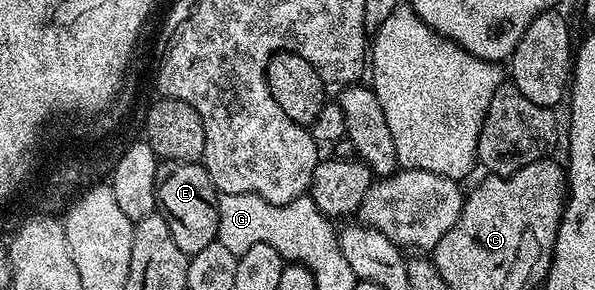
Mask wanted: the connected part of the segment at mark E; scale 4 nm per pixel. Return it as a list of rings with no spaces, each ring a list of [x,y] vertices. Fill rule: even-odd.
[[[174,159],[158,162],[155,189],[160,214],[165,216],[171,237],[175,237],[175,245],[179,245],[185,255],[192,257],[199,253],[199,249],[216,240],[219,229],[219,192],[214,187],[204,162],[188,163]]]

